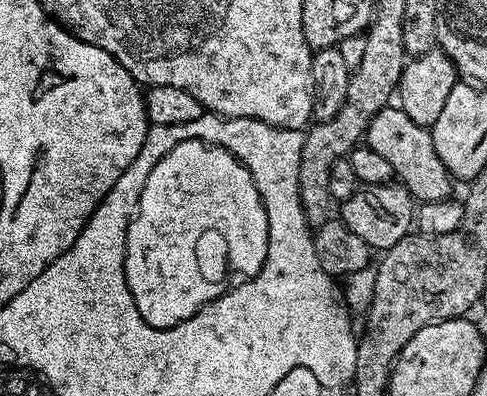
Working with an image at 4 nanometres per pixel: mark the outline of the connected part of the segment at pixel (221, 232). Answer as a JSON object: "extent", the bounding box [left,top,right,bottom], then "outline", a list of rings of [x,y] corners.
{"extent":[124,139,268,330],"outline":[[[191,139],[182,141],[150,169],[150,177],[146,177],[146,189],[142,189],[142,197],[138,201],[136,214],[132,216],[132,223],[128,227],[128,236],[124,242],[124,272],[126,273],[126,285],[132,294],[134,305],[138,313],[152,327],[158,330],[167,327],[177,327],[182,321],[194,317],[210,301],[214,301],[223,295],[228,283],[228,270],[237,271],[240,277],[257,275],[266,261],[268,252],[268,222],[266,221],[266,209],[262,205],[262,197],[258,197],[258,189],[254,185],[254,177],[250,177],[247,169],[241,165],[224,147],[217,147],[215,142],[204,139]]]}

